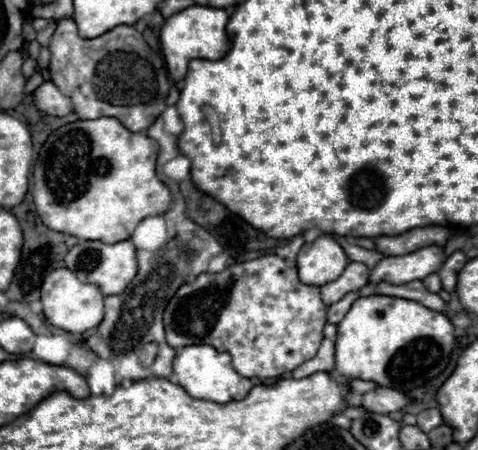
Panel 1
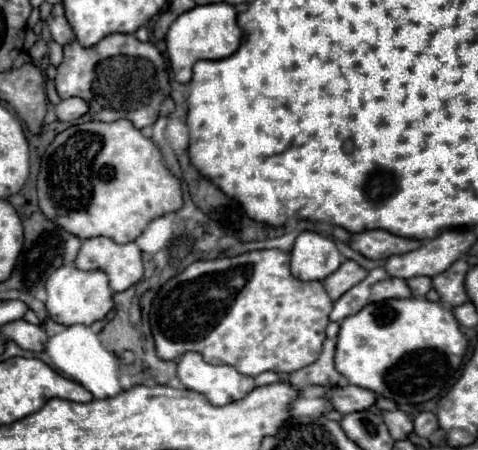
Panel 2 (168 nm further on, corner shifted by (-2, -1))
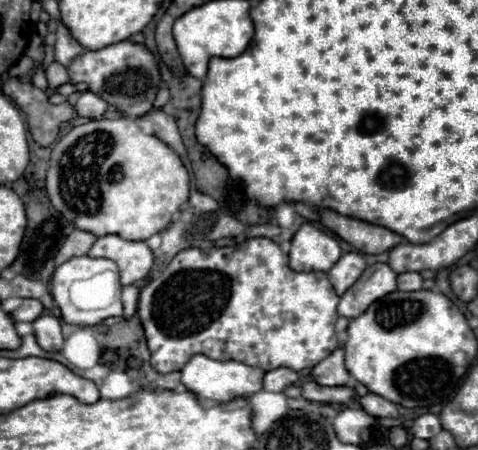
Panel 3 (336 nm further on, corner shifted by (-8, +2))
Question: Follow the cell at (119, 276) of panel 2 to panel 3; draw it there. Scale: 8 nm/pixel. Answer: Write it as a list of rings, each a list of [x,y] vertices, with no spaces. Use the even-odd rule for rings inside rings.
[[[120,235],[98,237],[88,255],[112,259],[120,269],[122,285],[134,285],[136,281],[146,279],[154,265],[152,251],[144,241],[128,241]]]

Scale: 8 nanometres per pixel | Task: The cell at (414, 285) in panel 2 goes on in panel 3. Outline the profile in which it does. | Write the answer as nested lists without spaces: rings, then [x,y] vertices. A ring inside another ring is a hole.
[[[400,273],[396,277],[398,291],[416,291],[422,289],[422,277],[418,273]]]

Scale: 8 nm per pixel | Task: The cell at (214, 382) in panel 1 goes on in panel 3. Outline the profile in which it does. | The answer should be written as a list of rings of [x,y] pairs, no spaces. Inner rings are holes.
[[[194,355],[182,369],[182,383],[198,399],[208,399],[214,403],[228,403],[232,399],[248,399],[262,389],[264,371],[260,367],[250,367],[238,361],[214,361],[206,355]]]

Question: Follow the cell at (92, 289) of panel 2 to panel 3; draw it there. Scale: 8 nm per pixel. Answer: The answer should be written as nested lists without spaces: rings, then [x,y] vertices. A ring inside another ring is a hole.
[[[88,255],[72,257],[62,263],[52,277],[52,297],[62,309],[62,319],[70,325],[98,325],[108,317],[120,317],[120,291],[120,271],[110,259],[92,259]]]

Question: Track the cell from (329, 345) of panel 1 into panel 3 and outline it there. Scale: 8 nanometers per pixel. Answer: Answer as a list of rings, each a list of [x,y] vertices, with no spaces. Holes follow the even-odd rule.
[[[336,349],[312,369],[312,379],[320,385],[350,385],[350,373],[344,367],[344,351]]]

